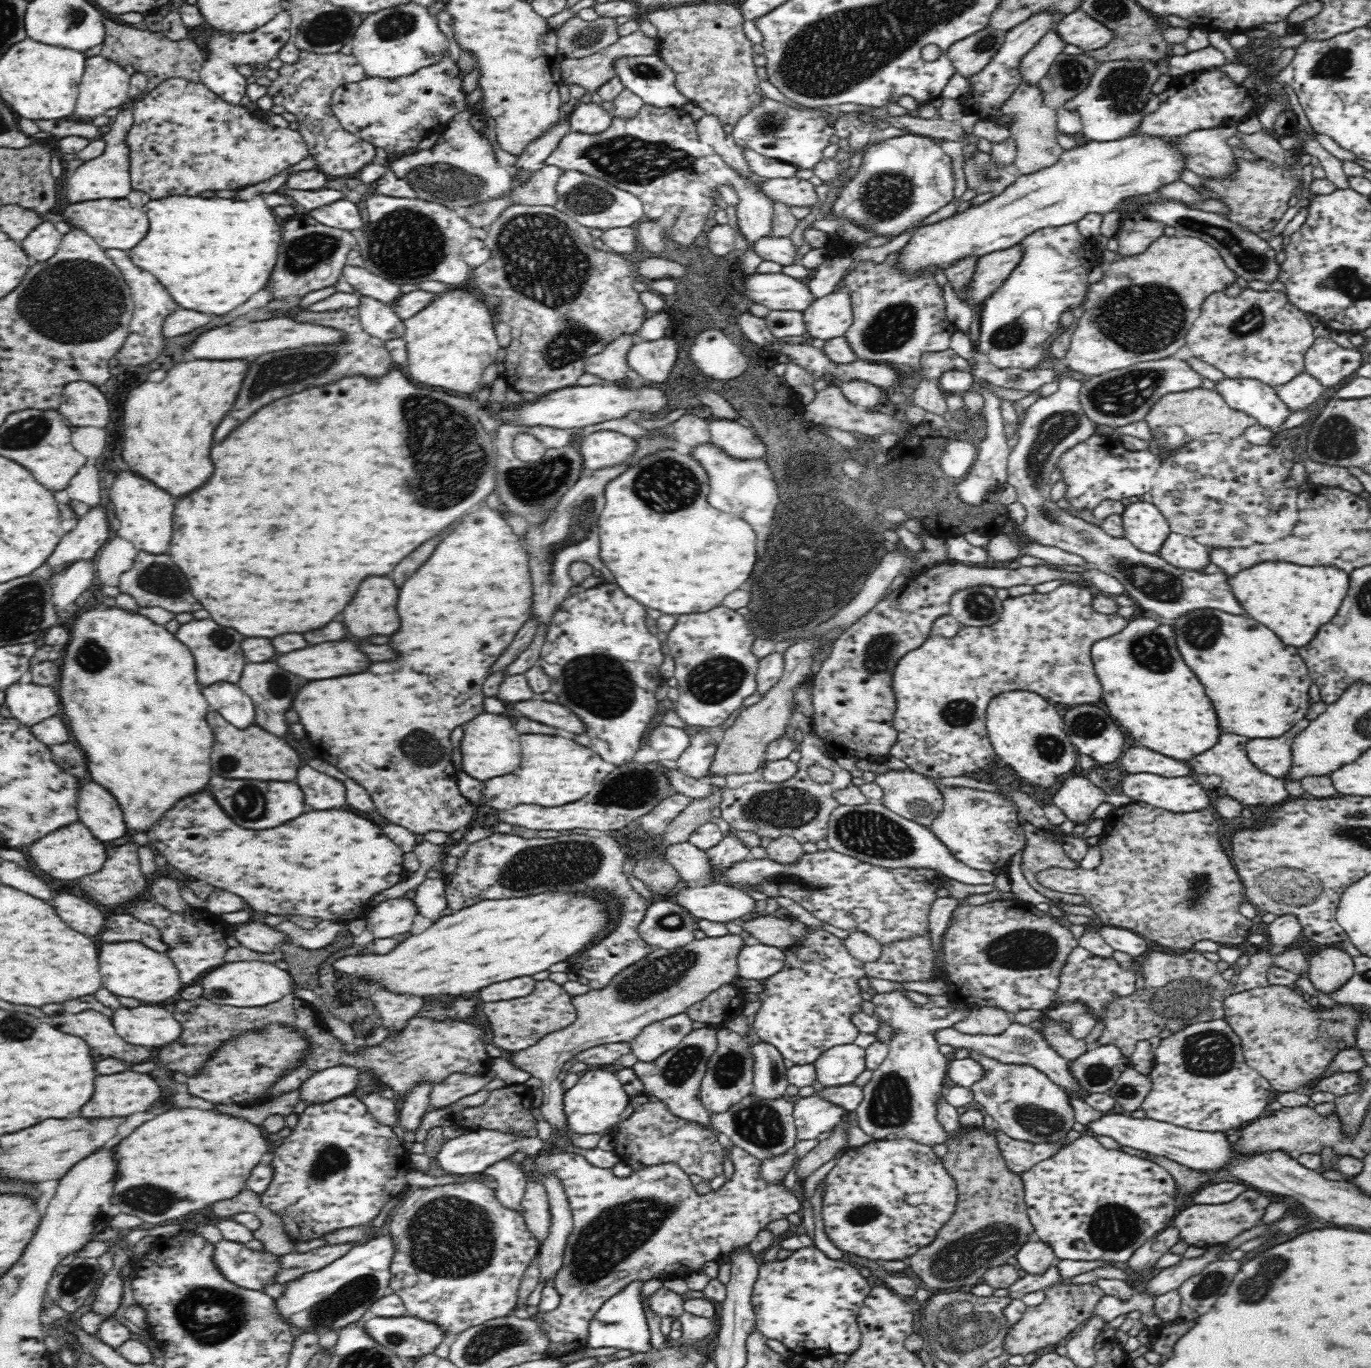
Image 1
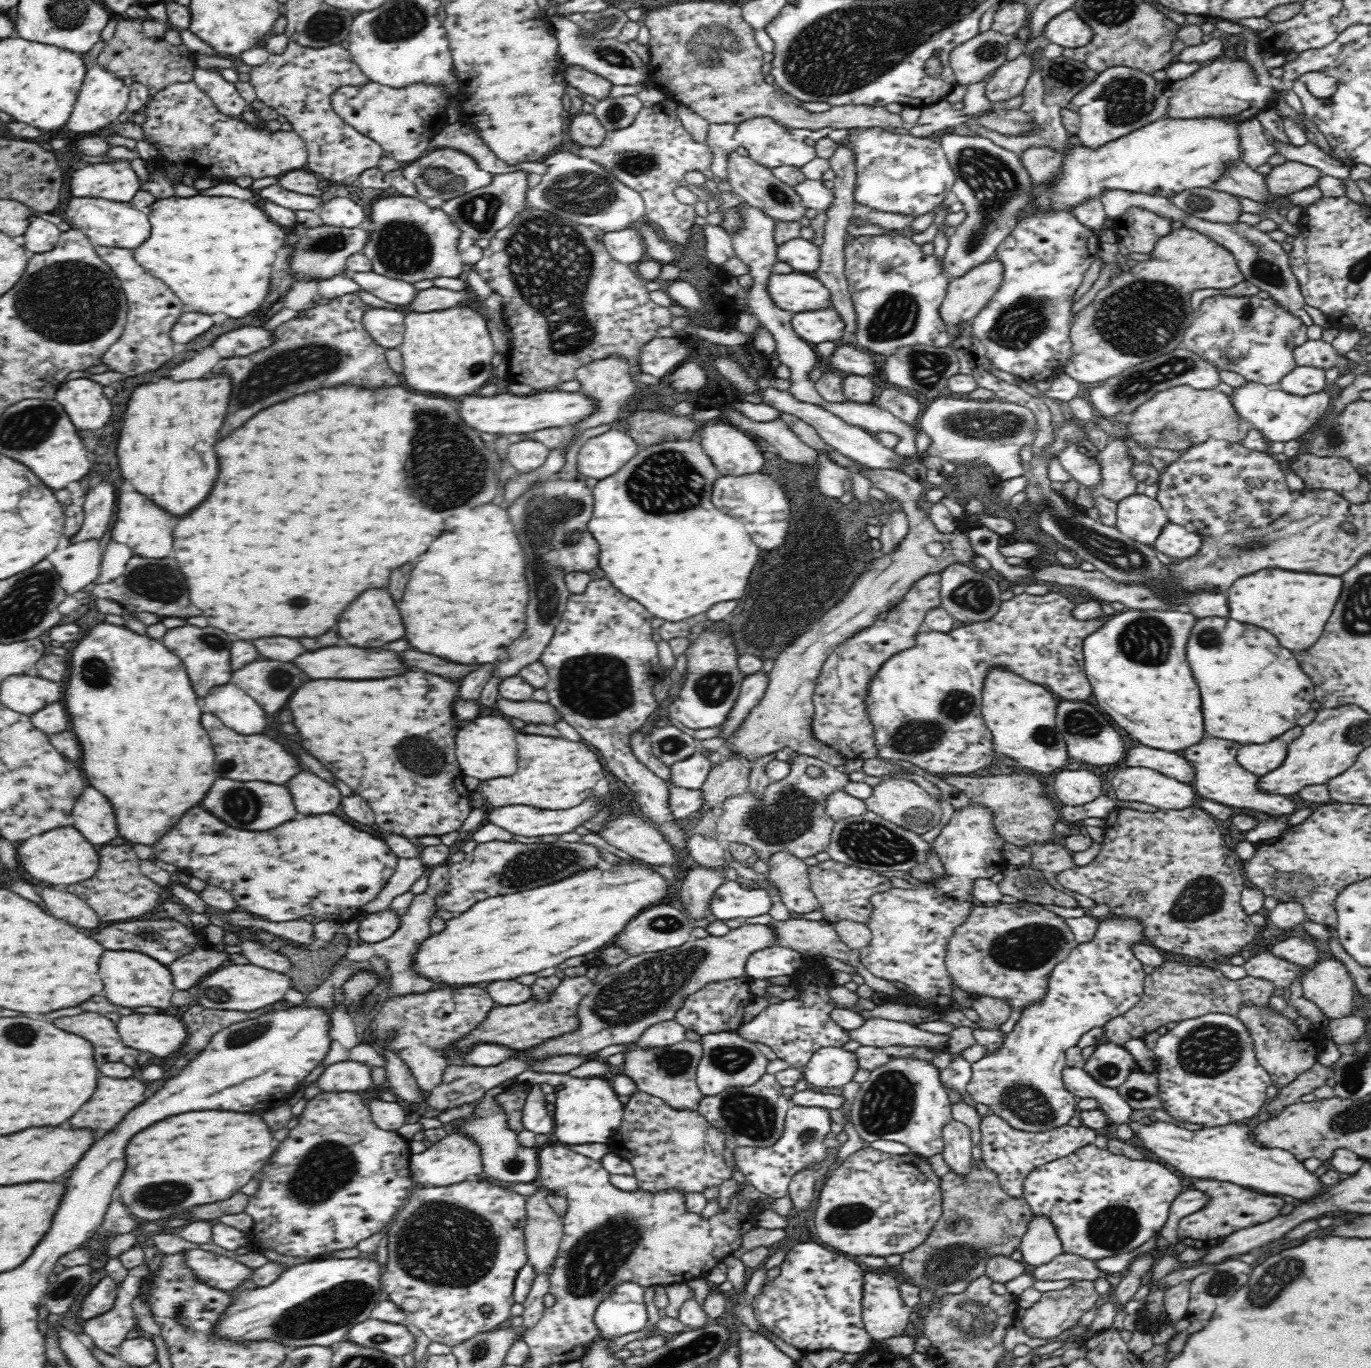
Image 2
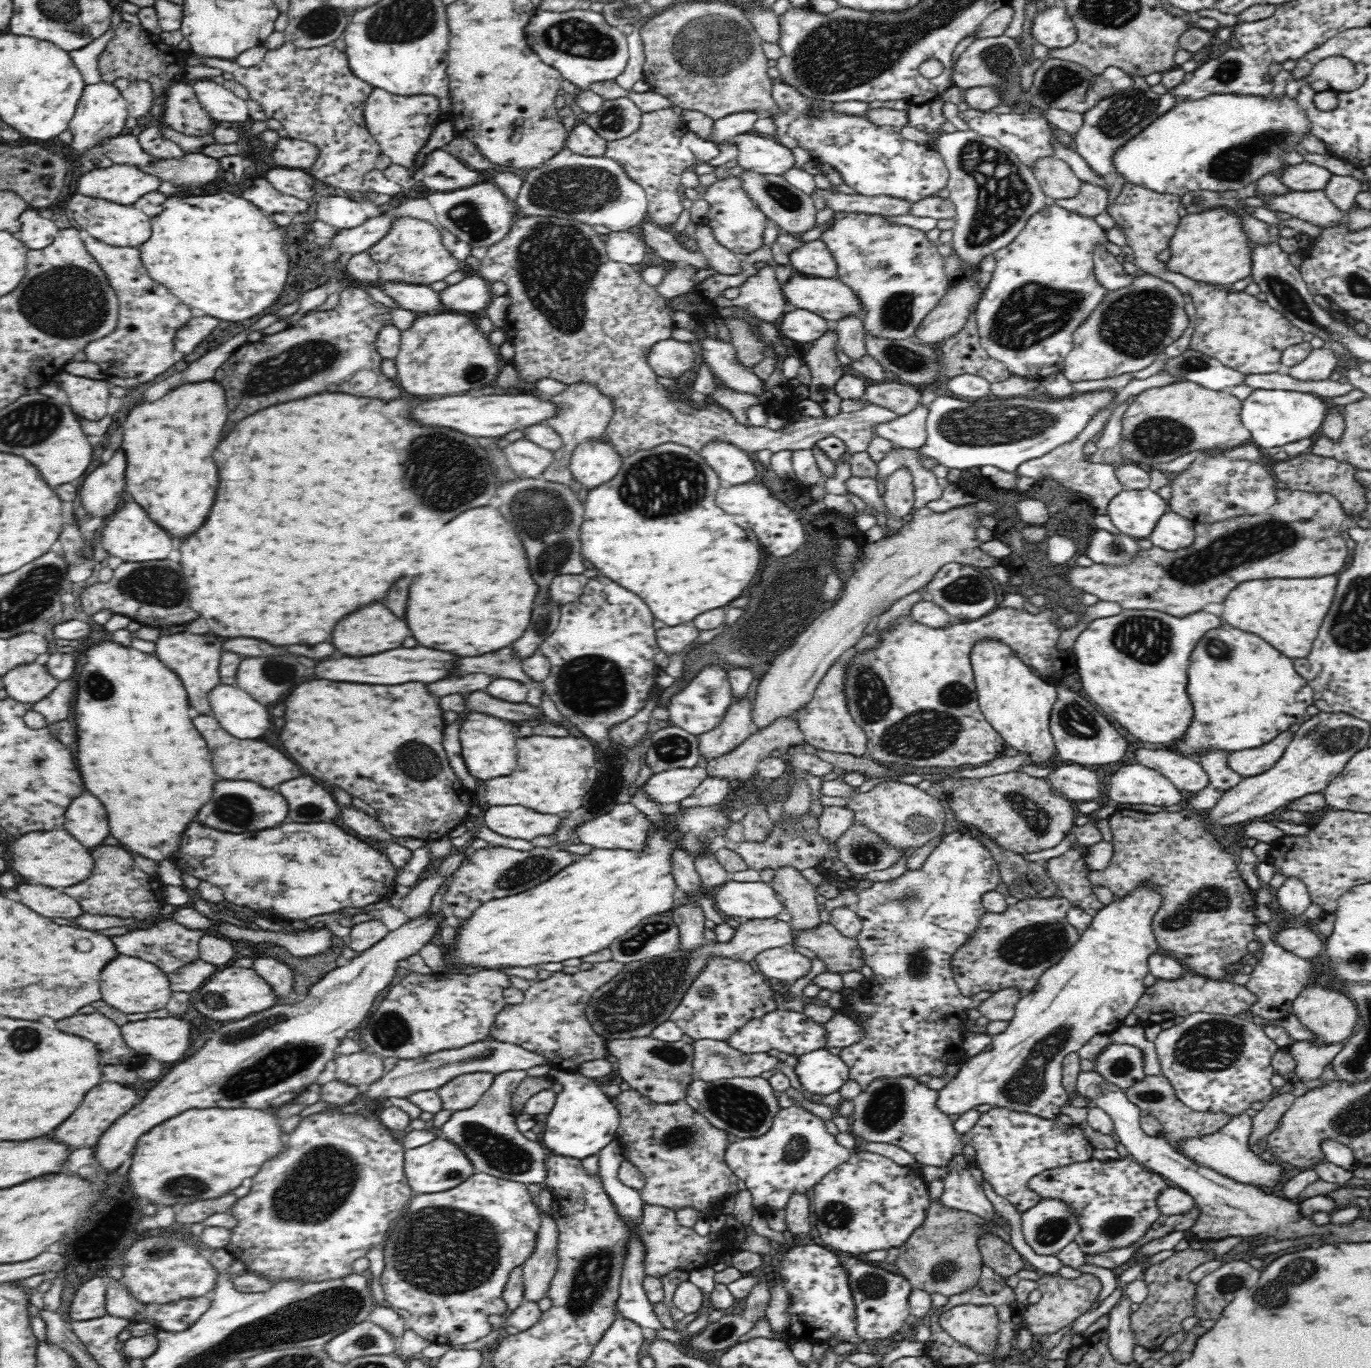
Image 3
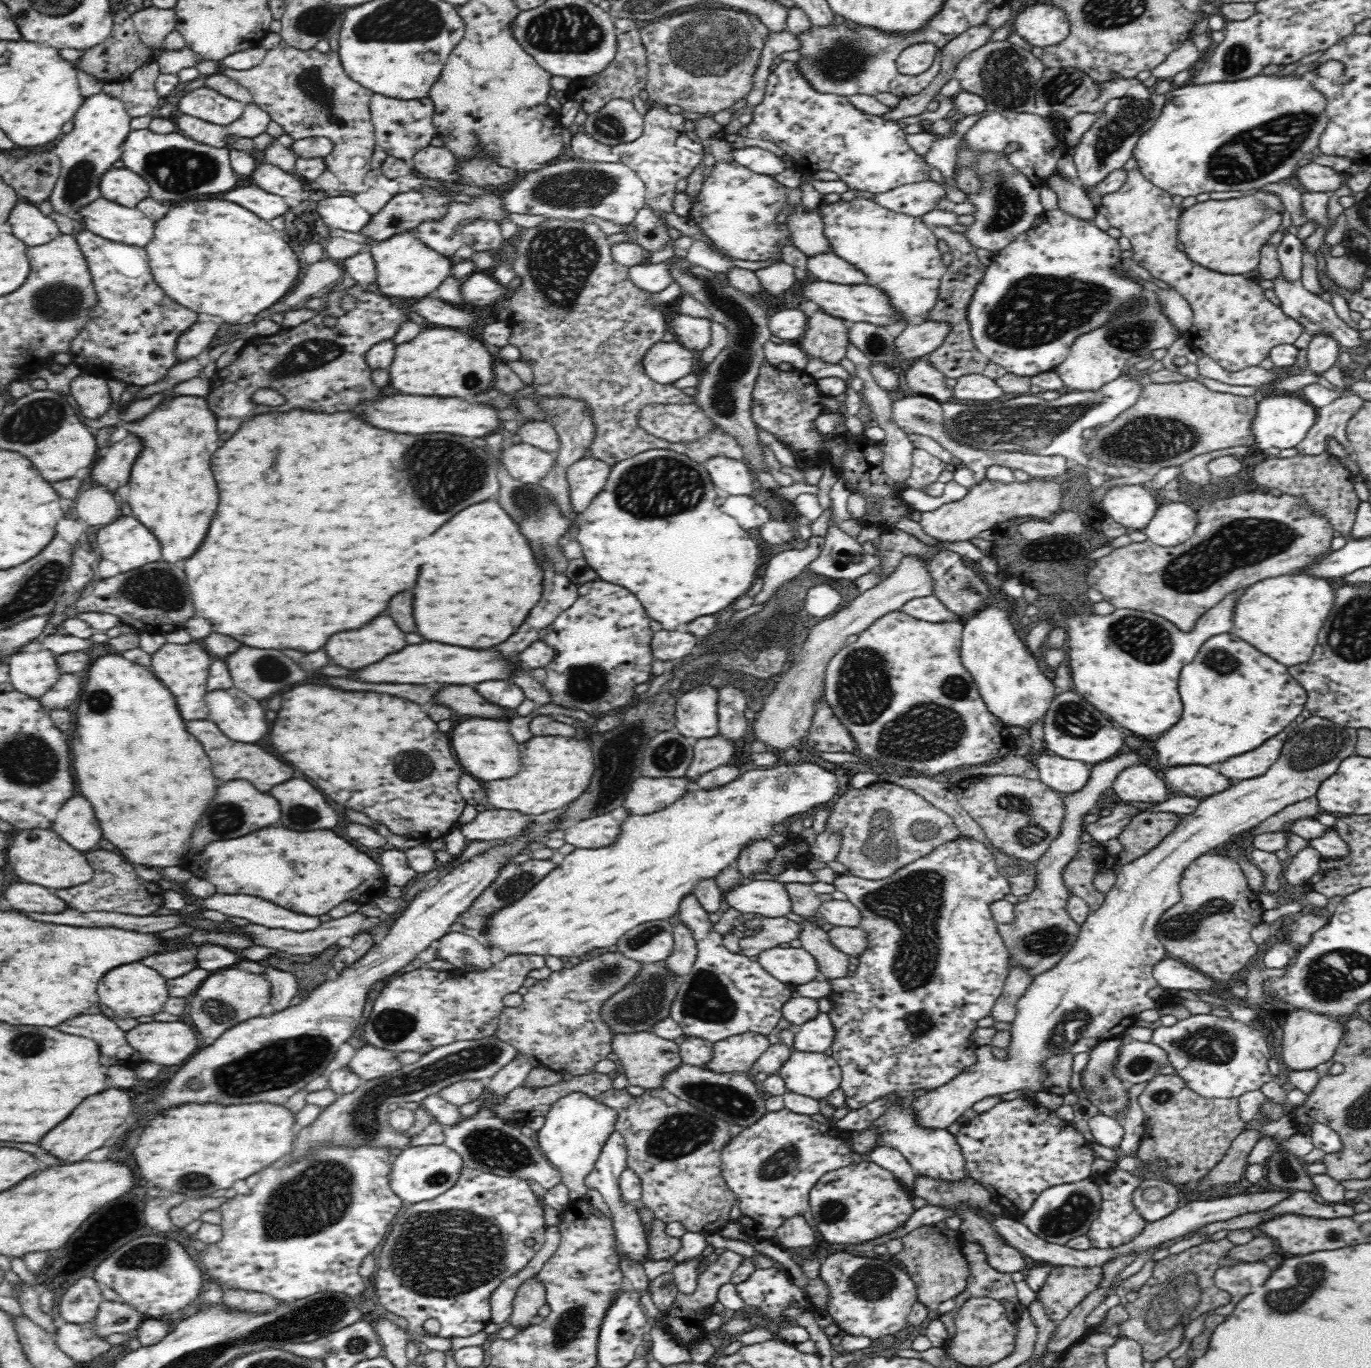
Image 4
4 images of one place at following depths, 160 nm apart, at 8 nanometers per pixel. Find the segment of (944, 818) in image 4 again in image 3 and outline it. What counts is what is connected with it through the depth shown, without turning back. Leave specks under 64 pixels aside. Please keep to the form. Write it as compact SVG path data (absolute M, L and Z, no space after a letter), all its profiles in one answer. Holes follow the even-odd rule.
M900 781L881 782L868 792L856 793L847 799L847 806L854 811L855 822L865 824L898 848L924 846L926 842L939 836L944 826L944 812L938 798L916 785Z

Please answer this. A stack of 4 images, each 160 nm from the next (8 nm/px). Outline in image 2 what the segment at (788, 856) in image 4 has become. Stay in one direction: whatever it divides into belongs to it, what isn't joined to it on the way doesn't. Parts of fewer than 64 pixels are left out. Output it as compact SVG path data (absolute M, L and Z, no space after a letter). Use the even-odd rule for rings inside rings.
M799 755L791 762L791 771L786 778L782 780L768 783L764 786L762 794L756 794L746 790L742 794L736 796L729 796L722 804L723 814L717 818L717 828L715 830L715 837L718 840L727 842L741 842L751 846L755 853L758 854L762 860L768 860L774 852L778 850L789 850L798 858L806 858L806 856L814 856L818 852L824 852L828 848L830 842L830 832L835 824L833 818L826 814L826 800L830 792L836 790L843 790L843 788L850 782L849 774L846 774L843 769L833 768L822 759L810 755ZM810 765L820 766L825 770L826 777L819 779L812 779L806 775L806 767Z

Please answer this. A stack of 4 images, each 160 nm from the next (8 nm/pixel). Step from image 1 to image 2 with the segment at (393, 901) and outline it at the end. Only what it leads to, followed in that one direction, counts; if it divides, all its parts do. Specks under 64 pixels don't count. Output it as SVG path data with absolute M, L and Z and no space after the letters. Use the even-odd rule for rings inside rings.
M386 908L368 916L359 922L357 934L362 942L378 942L392 936L400 926L402 914Z

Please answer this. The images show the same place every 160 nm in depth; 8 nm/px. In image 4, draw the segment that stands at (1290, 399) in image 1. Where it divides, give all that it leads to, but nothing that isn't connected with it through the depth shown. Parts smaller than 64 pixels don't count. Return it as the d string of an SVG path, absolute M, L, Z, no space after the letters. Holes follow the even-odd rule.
M1322 335L1312 337L1312 341L1307 347L1307 365L1304 372L1323 375L1336 365L1340 350L1342 348L1338 345L1338 341L1334 341L1334 339L1326 335L1323 337Z

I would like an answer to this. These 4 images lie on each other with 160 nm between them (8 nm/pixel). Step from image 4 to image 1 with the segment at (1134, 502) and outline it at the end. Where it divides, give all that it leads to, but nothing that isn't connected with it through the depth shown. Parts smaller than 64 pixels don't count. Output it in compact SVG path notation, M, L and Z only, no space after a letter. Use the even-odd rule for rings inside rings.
M1142 499L1127 505L1121 517L1125 538L1146 554L1158 555L1172 533L1158 507Z

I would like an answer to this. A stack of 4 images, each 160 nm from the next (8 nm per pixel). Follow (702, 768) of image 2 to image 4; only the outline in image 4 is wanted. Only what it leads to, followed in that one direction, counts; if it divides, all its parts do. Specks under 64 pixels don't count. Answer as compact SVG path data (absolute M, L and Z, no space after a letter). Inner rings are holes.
M638 774L627 792L624 808L632 815L652 814L680 801L692 787L687 776L648 778Z

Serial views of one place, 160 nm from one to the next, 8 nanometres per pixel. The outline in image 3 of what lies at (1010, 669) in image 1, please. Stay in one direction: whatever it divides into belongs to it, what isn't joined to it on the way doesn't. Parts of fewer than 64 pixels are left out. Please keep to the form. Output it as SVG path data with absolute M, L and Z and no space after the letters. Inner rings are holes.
M1044 606L1038 608L1039 612L1031 613L1026 611L1025 608L997 608L994 611L984 615L982 618L972 619L971 621L964 620L963 623L950 625L948 627L934 628L926 626L925 624L916 622L911 617L900 617L894 624L894 626L883 634L881 643L875 648L860 653L854 657L854 660L850 662L850 668L848 668L848 677L845 680L845 693L847 694L847 705L849 713L856 721L856 724L864 730L867 734L867 752L870 753L872 758L875 758L877 762L894 764L908 764L908 766L916 766L916 768L969 768L979 767L984 765L995 758L1001 757L1006 750L1007 745L1004 739L994 730L994 727L985 719L979 707L978 697L976 696L977 686L975 685L974 670L972 669L972 658L970 658L972 649L978 641L996 640L1002 641L1004 645L1008 645L1012 652L1019 658L1019 660L1026 664L1030 669L1034 671L1034 674L1044 679L1047 683L1053 685L1064 683L1068 685L1068 689L1078 684L1078 678L1076 680L1070 679L1072 674L1076 674L1076 658L1072 649L1058 649L1058 639L1062 634L1064 628L1058 625L1060 616L1056 613L1055 609L1044 608Z

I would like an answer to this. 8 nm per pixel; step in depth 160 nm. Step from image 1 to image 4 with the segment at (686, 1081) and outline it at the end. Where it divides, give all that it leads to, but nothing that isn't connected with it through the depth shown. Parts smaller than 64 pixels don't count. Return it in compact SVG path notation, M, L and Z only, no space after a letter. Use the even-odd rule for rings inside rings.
M636 1032L634 1034L613 1034L611 1048L618 1055L618 1069L628 1080L628 1085L648 1090L664 1090L668 1074L678 1070L682 1062L680 1046L672 1040L659 1038L654 1032Z

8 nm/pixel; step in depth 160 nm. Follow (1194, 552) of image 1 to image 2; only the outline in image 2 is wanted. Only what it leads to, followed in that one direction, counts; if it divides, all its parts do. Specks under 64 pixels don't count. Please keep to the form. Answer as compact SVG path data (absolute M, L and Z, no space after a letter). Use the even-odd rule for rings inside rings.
M1169 522L1152 548L1170 558L1186 560L1200 552L1202 542L1199 535Z

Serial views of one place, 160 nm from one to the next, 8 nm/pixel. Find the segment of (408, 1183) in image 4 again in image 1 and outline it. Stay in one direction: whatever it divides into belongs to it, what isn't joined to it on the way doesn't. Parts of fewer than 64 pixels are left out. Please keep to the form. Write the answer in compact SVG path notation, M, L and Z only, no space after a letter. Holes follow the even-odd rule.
M476 1129L474 1131L465 1131L461 1136L454 1139L448 1139L443 1144L442 1150L436 1161L438 1166L446 1172L452 1174L476 1174L482 1173L488 1166L492 1166L495 1162L510 1160L511 1156L517 1153L534 1156L544 1148L544 1141L540 1138L528 1137L522 1134L514 1134L513 1132L504 1132L503 1130L492 1129Z

